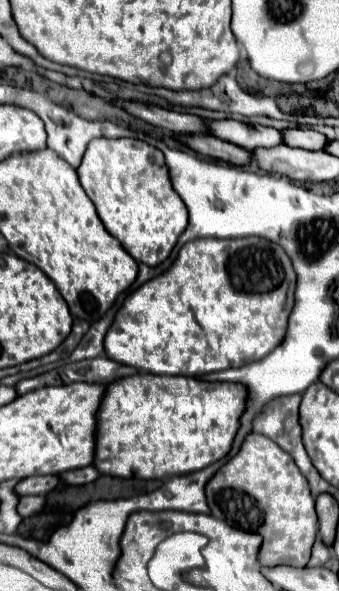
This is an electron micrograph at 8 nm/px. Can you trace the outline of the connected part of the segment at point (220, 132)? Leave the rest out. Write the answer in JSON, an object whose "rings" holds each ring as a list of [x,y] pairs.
{"rings":[[[208,120],[210,122],[210,134],[232,142],[236,146],[242,146],[246,150],[256,148],[274,148],[284,144],[282,132],[276,128],[264,128],[264,126],[250,126],[236,120]]]}

